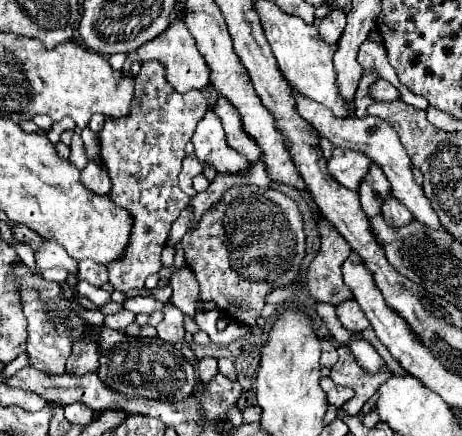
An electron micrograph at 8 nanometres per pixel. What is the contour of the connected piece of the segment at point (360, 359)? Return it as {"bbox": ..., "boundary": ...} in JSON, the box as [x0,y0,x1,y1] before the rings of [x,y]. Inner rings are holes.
{"bbox":[345,337,385,373],"boundary":[[[357,337],[351,339],[349,343],[345,343],[351,351],[351,355],[355,357],[357,365],[367,371],[367,373],[377,373],[385,367],[385,359],[377,353],[377,349],[373,347],[373,343],[369,343],[365,337]]]}

